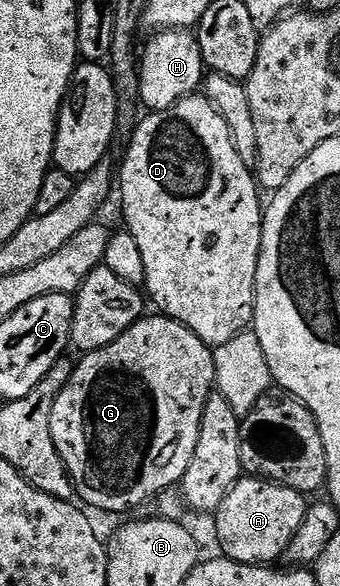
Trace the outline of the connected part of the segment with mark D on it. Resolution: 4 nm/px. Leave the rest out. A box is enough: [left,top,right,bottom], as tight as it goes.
[118,93,264,349]

